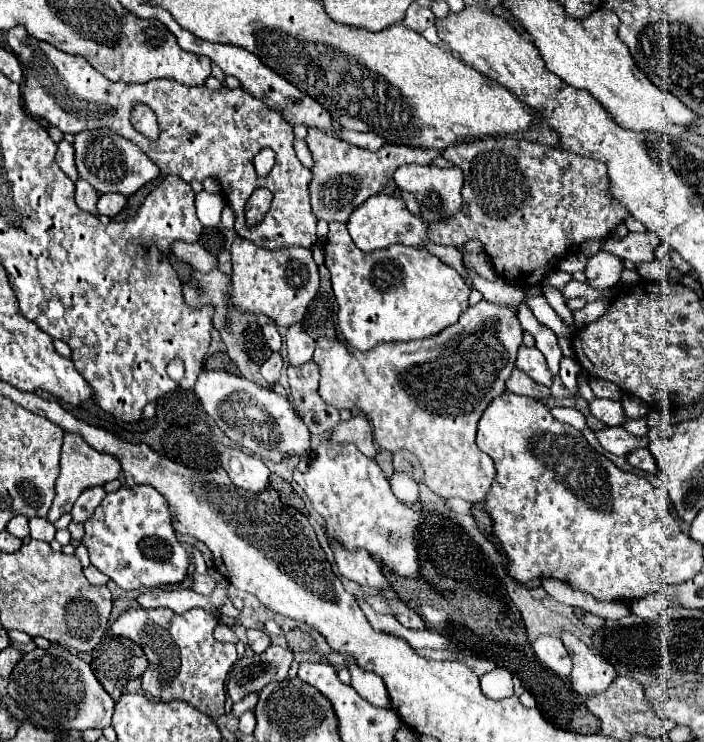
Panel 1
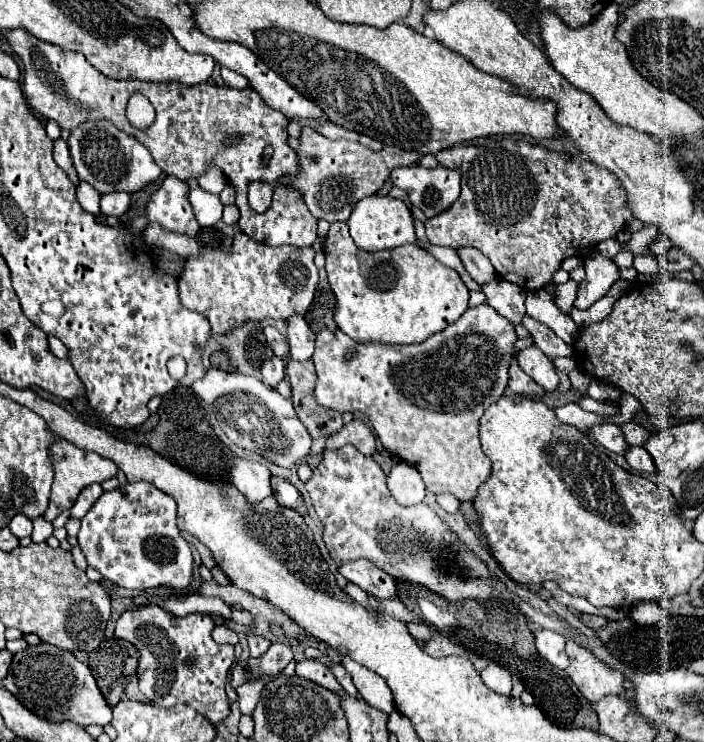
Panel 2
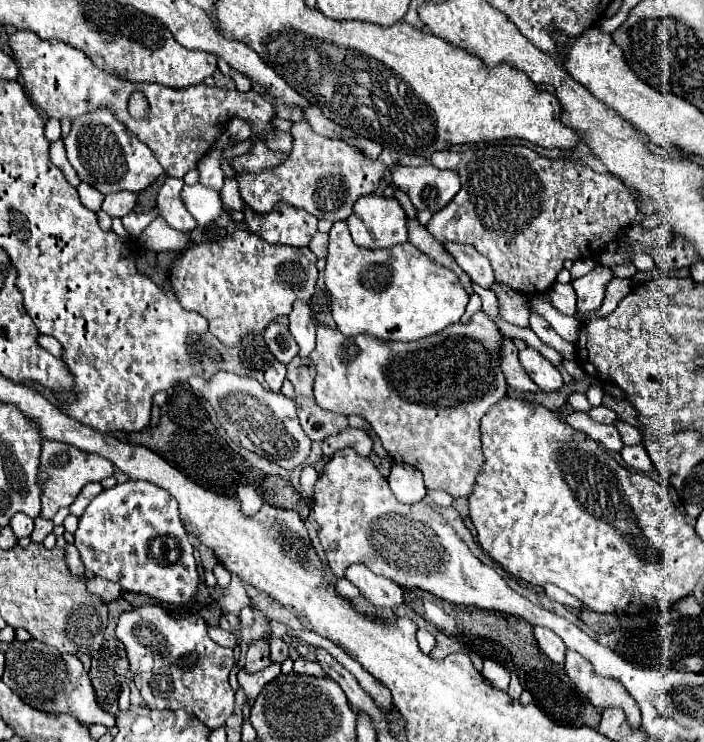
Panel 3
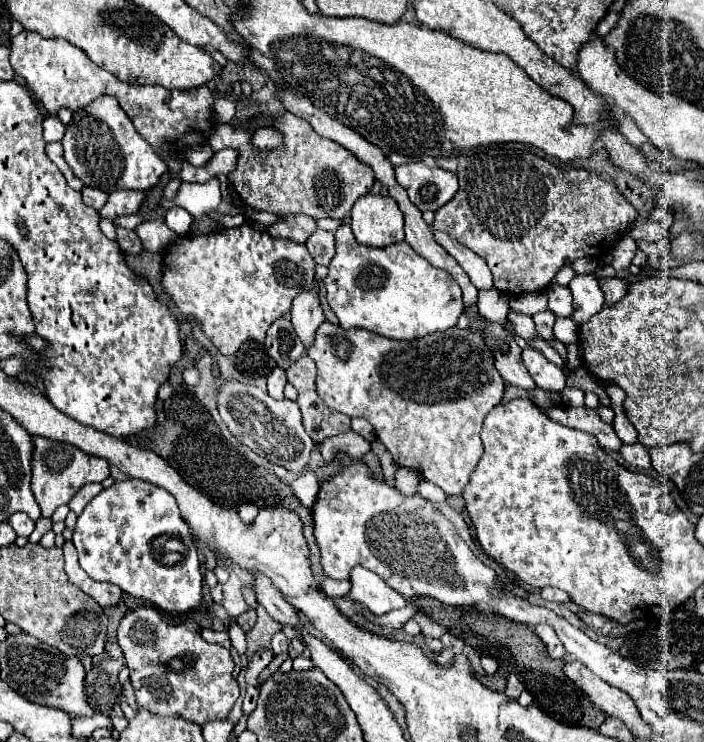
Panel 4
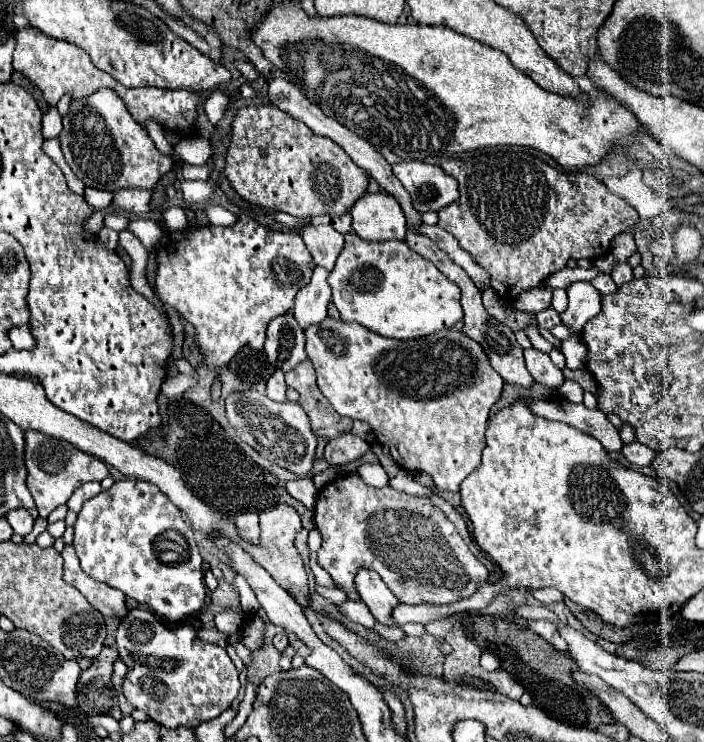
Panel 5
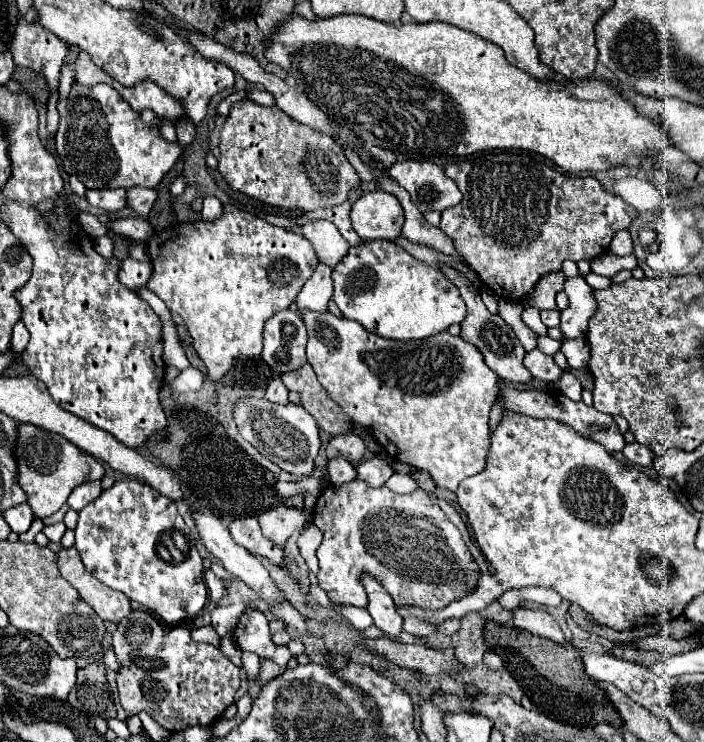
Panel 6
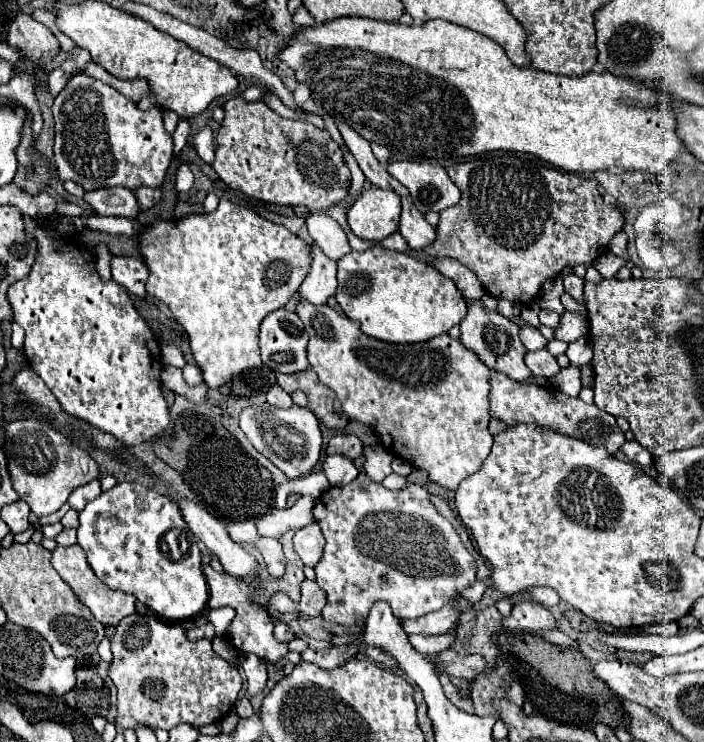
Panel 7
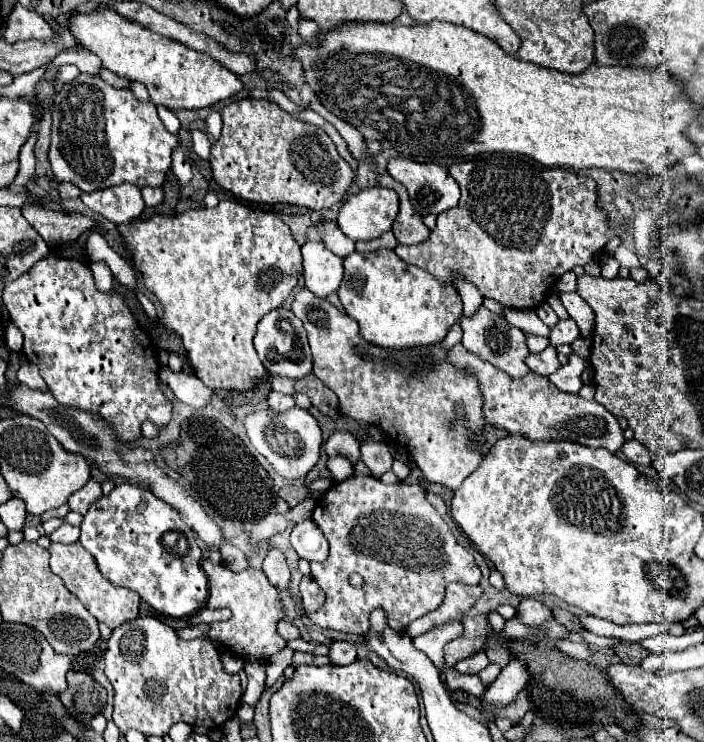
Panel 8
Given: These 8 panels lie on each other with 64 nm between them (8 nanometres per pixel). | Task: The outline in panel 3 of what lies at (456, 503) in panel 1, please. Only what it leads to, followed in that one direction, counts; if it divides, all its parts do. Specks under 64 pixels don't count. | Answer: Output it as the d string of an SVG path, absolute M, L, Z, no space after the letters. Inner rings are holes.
M427 489L427 495L430 496L434 503L440 506L452 506L453 497L446 494L446 492L438 492L438 490Z

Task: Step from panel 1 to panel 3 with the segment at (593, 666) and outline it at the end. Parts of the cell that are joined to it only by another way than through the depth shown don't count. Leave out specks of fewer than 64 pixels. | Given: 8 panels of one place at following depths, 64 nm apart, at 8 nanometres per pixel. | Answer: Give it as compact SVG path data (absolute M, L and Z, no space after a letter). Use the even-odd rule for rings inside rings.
M572 650L566 652L564 670L570 676L570 680L578 686L578 690L586 694L596 708L620 706L628 716L630 726L640 726L640 710L634 698L624 690L624 686L620 686L620 682L616 682L614 678L598 676L586 658L580 658L580 654Z

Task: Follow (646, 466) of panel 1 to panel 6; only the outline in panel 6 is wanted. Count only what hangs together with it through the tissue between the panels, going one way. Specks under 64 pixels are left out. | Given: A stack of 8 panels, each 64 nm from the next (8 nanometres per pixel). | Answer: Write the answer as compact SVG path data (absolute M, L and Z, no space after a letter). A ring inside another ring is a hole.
M638 442L626 444L624 450L622 450L622 454L624 454L632 464L638 464L638 466L650 466L650 464L652 464L652 458L654 458L654 454L652 454L646 446L642 446L642 444L638 444Z

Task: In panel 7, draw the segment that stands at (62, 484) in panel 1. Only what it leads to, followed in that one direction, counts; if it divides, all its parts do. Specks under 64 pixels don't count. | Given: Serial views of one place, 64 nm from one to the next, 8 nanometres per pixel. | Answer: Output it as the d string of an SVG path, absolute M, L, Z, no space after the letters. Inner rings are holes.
M22 418L6 424L6 444L8 470L12 476L12 484L20 498L30 506L30 510L42 518L60 510L66 504L70 492L80 484L88 484L98 478L100 470L92 456L70 442L64 434L56 432L52 426L34 420Z

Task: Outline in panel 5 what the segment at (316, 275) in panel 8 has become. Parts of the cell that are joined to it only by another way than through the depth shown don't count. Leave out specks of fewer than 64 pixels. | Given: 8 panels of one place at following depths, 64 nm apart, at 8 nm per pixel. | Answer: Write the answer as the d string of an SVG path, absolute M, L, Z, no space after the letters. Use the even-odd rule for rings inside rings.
M322 266L314 268L314 276L306 288L302 288L294 298L294 318L302 330L308 326L316 326L322 322L326 314L326 306L330 304L330 286L326 282L328 270Z

